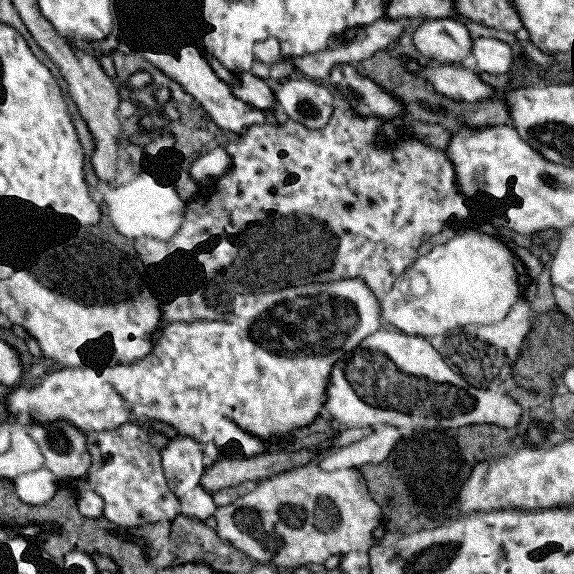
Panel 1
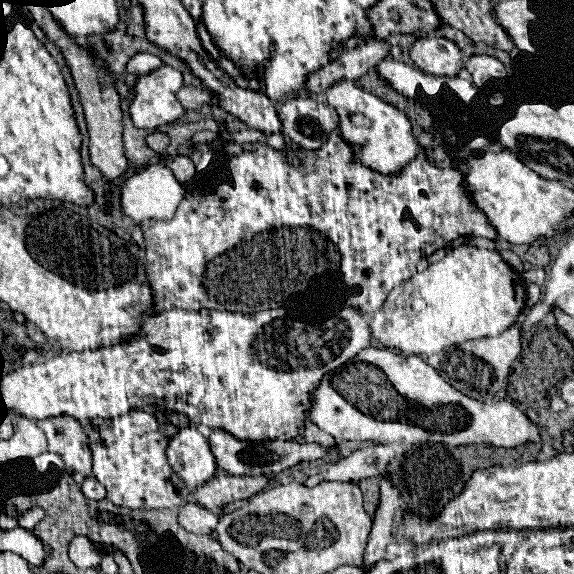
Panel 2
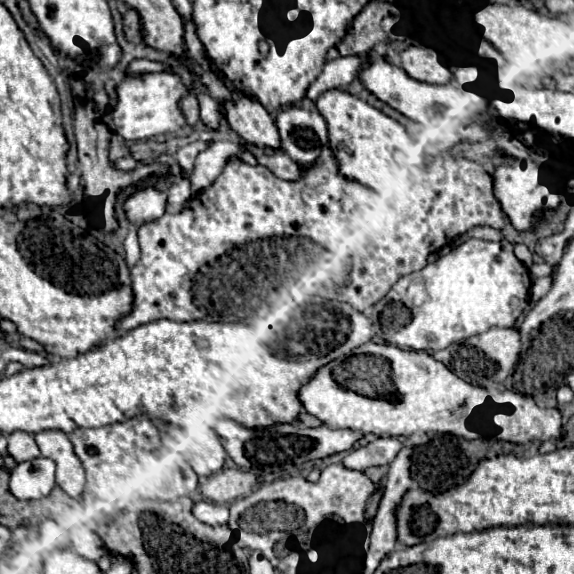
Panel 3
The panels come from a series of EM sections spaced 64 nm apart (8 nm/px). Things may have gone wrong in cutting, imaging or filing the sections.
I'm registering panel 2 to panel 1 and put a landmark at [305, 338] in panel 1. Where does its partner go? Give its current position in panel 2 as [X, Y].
[302, 353]

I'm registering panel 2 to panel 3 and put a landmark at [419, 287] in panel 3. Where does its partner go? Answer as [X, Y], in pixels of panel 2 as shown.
[411, 295]

